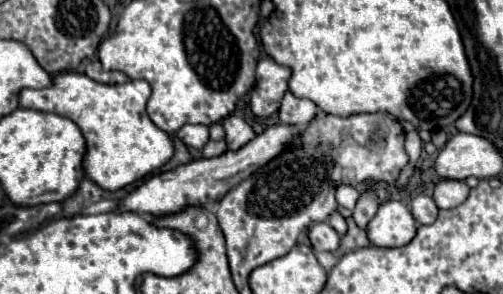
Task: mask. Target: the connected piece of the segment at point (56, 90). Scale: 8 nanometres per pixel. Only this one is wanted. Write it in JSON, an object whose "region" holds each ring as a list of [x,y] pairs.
{"region":[[[62,71],[52,77],[50,87],[22,89],[20,107],[72,119],[86,139],[86,153],[82,161],[86,177],[106,191],[118,191],[162,169],[174,153],[170,135],[160,131],[146,115],[148,97],[150,85],[146,81],[106,85],[90,79],[86,73]]]}

